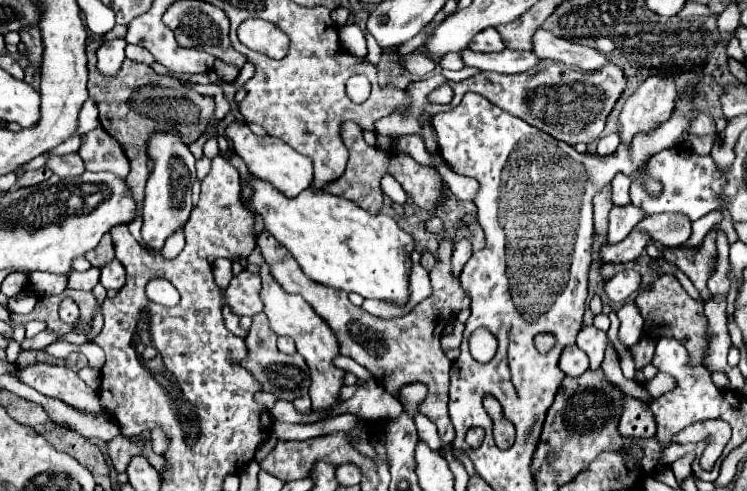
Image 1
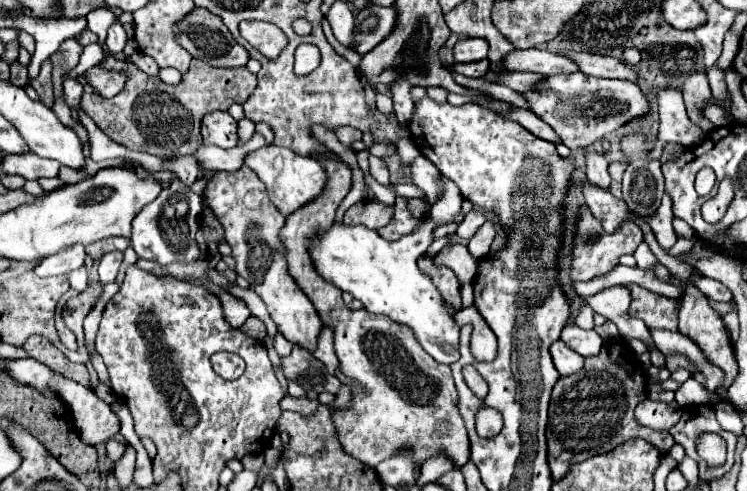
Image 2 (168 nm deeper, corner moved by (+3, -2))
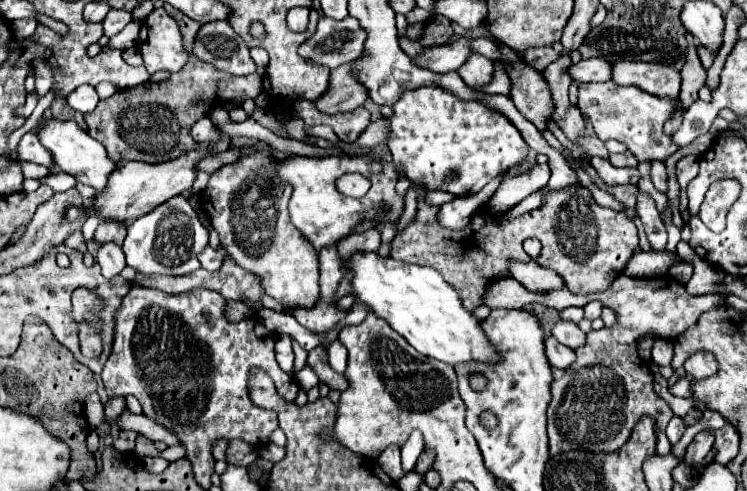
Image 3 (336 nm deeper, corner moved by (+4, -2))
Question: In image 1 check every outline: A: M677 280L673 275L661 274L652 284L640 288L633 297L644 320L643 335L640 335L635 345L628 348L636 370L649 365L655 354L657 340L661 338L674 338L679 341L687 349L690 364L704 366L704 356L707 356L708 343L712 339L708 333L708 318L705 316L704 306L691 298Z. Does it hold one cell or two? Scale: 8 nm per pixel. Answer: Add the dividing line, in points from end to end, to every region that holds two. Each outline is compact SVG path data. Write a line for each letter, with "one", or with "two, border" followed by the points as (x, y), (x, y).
A: one

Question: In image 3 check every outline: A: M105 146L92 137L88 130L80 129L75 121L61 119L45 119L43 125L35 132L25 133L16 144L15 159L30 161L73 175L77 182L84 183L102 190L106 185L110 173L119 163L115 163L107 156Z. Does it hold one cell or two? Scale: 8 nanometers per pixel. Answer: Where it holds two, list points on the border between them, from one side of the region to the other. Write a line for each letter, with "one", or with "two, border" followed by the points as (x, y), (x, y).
A: two, border (35, 131), (35, 136), (39, 143), (50, 155), (53, 166)

